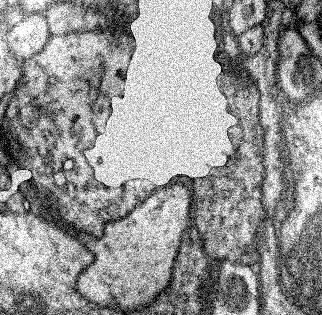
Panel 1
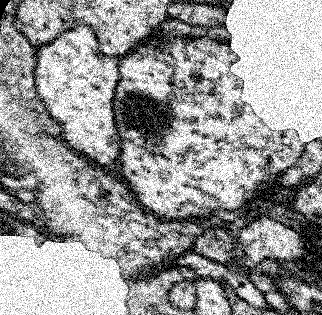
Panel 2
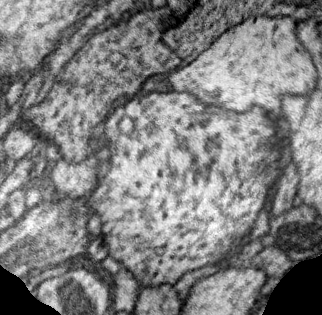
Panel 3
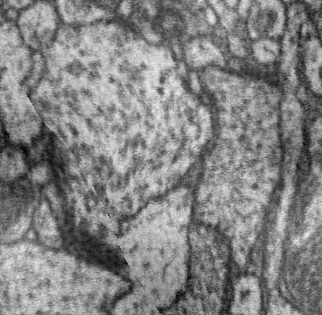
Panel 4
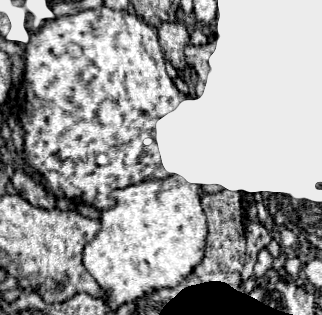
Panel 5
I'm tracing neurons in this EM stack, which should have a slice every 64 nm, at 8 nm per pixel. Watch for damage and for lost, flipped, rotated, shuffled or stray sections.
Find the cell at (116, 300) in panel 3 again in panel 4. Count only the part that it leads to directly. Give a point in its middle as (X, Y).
(72, 8)

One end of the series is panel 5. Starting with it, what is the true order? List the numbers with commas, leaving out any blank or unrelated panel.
5, 3, 4, 1, 2

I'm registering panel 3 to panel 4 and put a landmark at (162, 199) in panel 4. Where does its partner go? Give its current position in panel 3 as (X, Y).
(185, 95)

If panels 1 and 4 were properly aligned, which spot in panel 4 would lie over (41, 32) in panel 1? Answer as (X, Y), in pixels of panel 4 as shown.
(52, 18)

